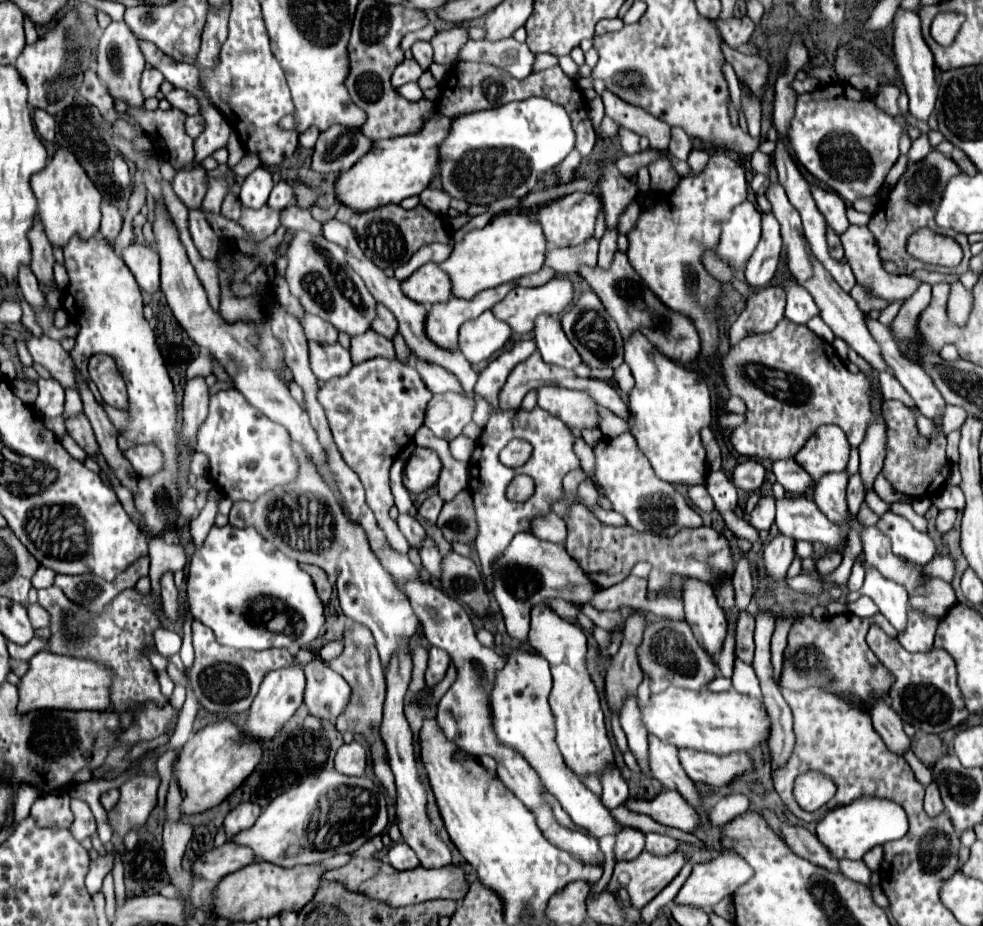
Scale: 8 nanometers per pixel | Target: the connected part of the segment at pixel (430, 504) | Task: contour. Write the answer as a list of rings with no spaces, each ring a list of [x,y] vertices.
[[[432,494],[428,500],[424,500],[424,504],[420,506],[420,512],[418,514],[422,518],[426,518],[430,524],[436,524],[436,518],[438,518],[442,506],[444,506],[444,502],[440,500],[440,496],[438,494]]]

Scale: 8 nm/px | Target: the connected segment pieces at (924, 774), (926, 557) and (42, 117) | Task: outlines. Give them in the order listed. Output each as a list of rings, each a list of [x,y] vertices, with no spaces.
[[[911,748],[906,751],[904,759],[912,768],[916,780],[918,780],[918,782],[920,782],[920,784],[922,784],[924,787],[927,787],[933,780],[930,769],[920,762]]]
[[[890,510],[880,516],[876,528],[880,528],[880,532],[884,532],[884,536],[890,538],[892,552],[896,552],[906,560],[926,564],[936,554],[936,546],[926,532],[916,530],[906,518]]]
[[[36,110],[36,112],[34,112],[34,126],[36,126],[36,132],[38,132],[44,140],[48,140],[48,142],[54,140],[54,118],[52,118],[48,112]]]

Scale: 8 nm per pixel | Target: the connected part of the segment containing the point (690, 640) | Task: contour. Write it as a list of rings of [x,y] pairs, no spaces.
[[[658,618],[646,624],[644,638],[638,646],[638,664],[650,680],[652,692],[662,692],[668,686],[678,688],[690,688],[700,690],[704,688],[714,676],[716,676],[716,664],[714,660],[698,646],[696,638],[692,636],[692,630],[688,628],[688,622],[674,622],[666,618]]]

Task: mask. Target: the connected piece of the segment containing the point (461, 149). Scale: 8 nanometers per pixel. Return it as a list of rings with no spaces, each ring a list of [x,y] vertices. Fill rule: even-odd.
[[[528,98],[522,102],[510,102],[506,106],[472,112],[452,120],[450,136],[440,144],[440,180],[444,190],[452,198],[462,198],[468,204],[492,204],[500,198],[522,198],[534,186],[536,180],[556,168],[576,144],[576,132],[572,128],[572,120],[566,114],[564,106],[548,100],[548,98]]]

